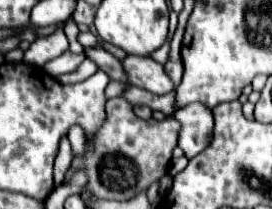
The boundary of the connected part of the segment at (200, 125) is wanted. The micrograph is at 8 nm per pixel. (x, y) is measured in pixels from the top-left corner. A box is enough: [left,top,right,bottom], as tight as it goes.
[173,105,213,159]

